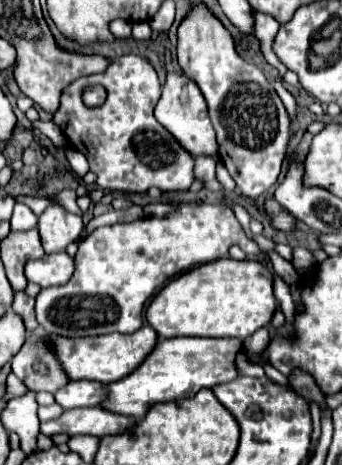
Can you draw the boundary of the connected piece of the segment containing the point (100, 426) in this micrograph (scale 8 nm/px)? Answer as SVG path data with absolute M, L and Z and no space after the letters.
M72 408L66 410L60 418L42 422L40 432L44 436L54 436L54 434L90 434L90 436L106 436L106 434L116 434L132 426L136 418L128 416L118 416L112 412L106 412L104 408Z

